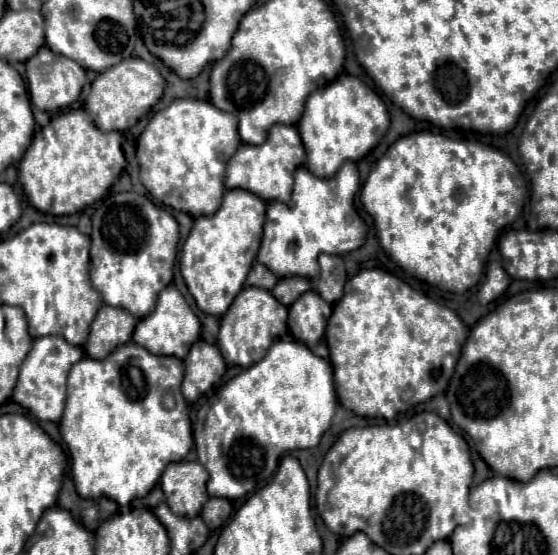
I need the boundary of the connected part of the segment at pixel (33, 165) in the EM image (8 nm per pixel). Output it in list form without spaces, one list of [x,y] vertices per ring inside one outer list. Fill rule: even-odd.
[[[84,110],[64,112],[35,133],[20,162],[18,180],[32,206],[40,212],[54,216],[76,214],[84,206],[105,198],[120,176],[126,164],[120,144],[120,132],[98,130]]]

